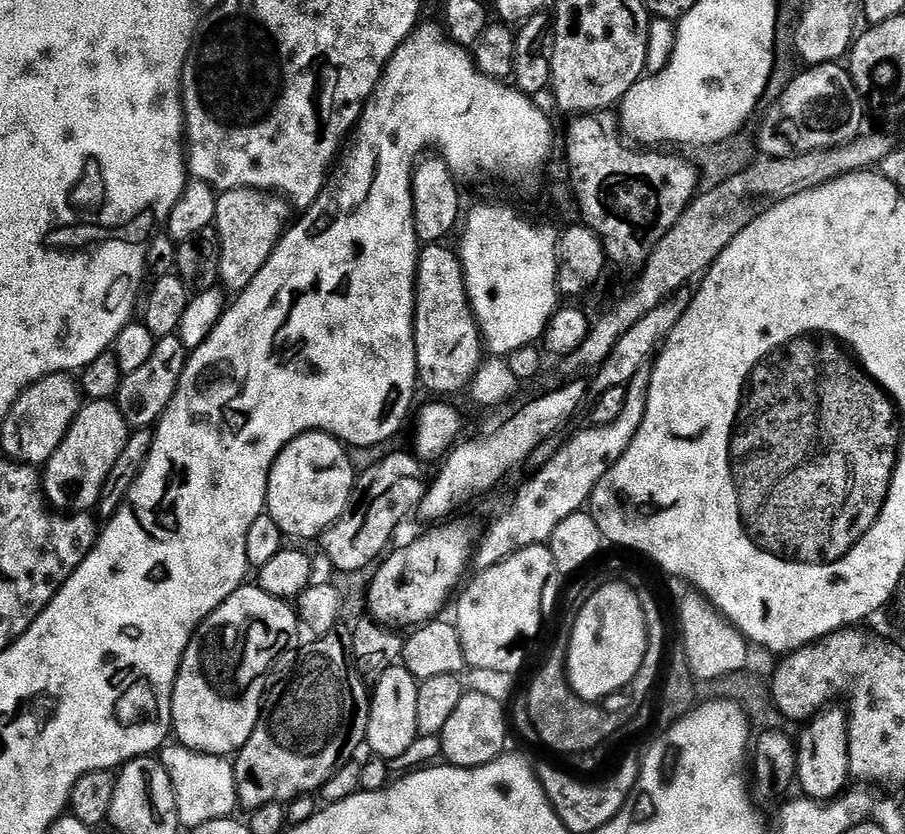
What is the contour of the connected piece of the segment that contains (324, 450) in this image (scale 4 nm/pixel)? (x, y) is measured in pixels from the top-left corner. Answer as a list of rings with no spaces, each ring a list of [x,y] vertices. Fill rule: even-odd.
[[[304,432],[295,436],[276,459],[272,473],[268,479],[267,515],[278,522],[280,531],[285,537],[296,540],[312,540],[320,538],[336,521],[349,511],[352,503],[352,491],[357,491],[358,473],[348,457],[348,448],[329,432]]]

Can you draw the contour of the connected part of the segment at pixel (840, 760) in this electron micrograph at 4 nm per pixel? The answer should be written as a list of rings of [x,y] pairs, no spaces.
[[[827,711],[815,717],[805,728],[807,728],[801,738],[798,738],[798,749],[796,752],[796,765],[798,767],[798,784],[802,786],[803,795],[807,799],[819,802],[830,802],[838,797],[841,797],[848,780],[851,779],[849,770],[849,738],[848,738],[848,719],[840,711]]]

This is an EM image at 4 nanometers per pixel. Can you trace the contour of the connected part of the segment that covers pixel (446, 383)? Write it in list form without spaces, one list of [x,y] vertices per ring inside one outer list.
[[[443,243],[427,245],[420,253],[420,270],[416,274],[416,357],[420,374],[419,383],[432,392],[460,392],[469,387],[486,360],[486,345],[480,324],[468,296],[461,259]]]

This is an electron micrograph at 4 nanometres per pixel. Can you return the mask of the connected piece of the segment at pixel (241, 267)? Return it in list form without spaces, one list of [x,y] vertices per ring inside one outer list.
[[[240,188],[219,193],[214,228],[220,231],[221,244],[218,244],[218,248],[221,281],[225,280],[235,290],[243,290],[260,273],[289,227],[288,208],[289,201],[283,195],[258,188]]]

